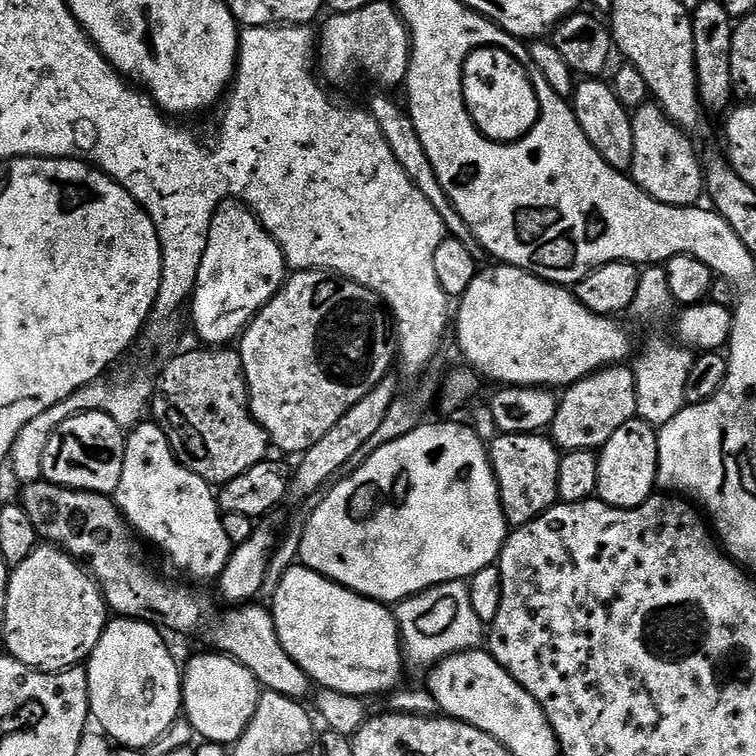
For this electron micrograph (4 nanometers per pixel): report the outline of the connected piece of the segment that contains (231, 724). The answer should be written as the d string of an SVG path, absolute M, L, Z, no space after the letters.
M223 654L196 656L182 672L183 715L192 724L193 733L209 744L235 745L238 738L250 726L254 710L262 691L259 682L246 666Z

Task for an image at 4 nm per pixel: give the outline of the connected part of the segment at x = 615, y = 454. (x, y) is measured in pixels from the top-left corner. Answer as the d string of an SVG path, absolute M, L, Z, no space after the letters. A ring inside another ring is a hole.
M634 419L626 422L619 430L614 430L610 442L599 449L598 486L596 496L603 504L615 508L637 508L642 506L657 491L656 475L658 474L657 429L645 420Z

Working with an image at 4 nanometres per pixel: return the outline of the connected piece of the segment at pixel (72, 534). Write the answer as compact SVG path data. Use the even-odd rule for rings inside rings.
M37 482L23 485L22 503L30 522L34 522L36 535L67 552L77 561L86 563L87 571L100 585L104 602L117 617L144 620L161 630L192 632L204 616L204 604L196 592L178 588L156 578L149 566L136 553L137 537L120 515L115 499L99 492L76 492L57 484Z

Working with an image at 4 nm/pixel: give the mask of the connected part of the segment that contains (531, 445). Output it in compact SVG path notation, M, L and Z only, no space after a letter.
M502 432L490 441L487 449L498 482L504 517L513 529L537 520L559 501L558 466L562 452L547 435L538 432Z

